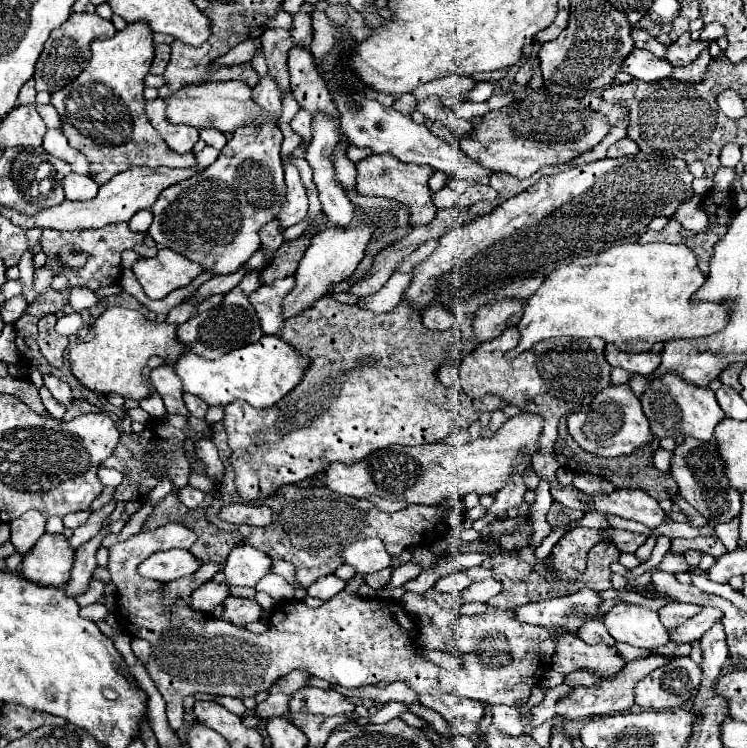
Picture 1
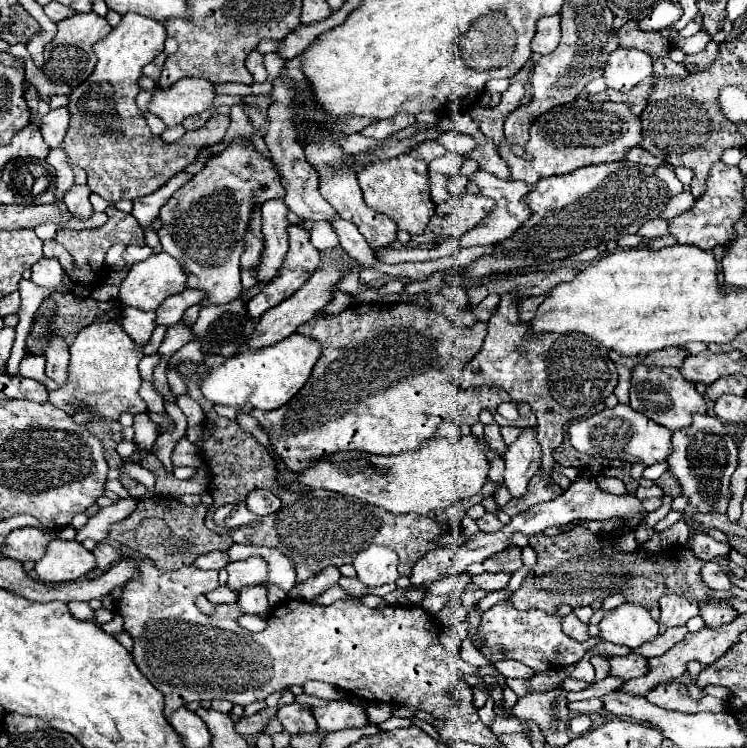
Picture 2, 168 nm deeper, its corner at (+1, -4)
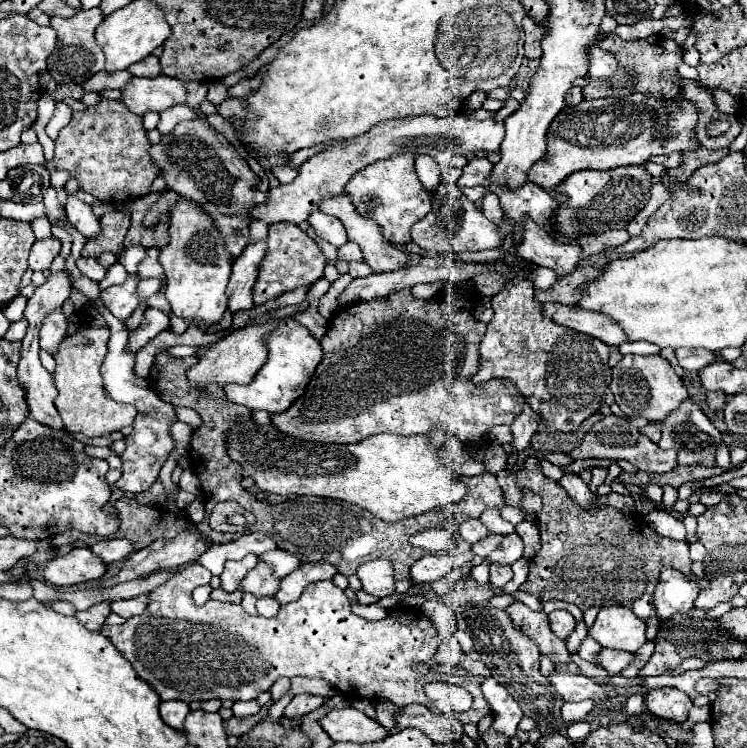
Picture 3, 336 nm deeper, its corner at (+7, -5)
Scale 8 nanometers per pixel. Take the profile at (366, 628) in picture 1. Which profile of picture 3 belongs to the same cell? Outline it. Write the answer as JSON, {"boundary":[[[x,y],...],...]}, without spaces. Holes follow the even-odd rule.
{"boundary":[[[191,562],[184,568],[178,569],[165,584],[157,586],[155,590],[151,590],[151,592],[147,594],[149,604],[147,604],[147,608],[143,610],[143,614],[129,618],[125,624],[116,626],[104,624],[103,628],[101,628],[101,634],[105,634],[105,636],[113,642],[113,646],[133,664],[135,672],[137,672],[149,686],[155,688],[155,692],[161,696],[161,700],[181,700],[181,702],[187,702],[187,704],[193,702],[193,700],[211,700],[211,698],[233,700],[233,702],[235,702],[235,700],[255,700],[261,692],[267,692],[267,690],[273,686],[273,682],[275,682],[277,678],[283,678],[283,676],[285,676],[285,678],[309,676],[309,678],[323,678],[323,680],[331,682],[331,684],[333,684],[339,692],[343,692],[343,694],[351,694],[351,692],[353,692],[353,698],[367,698],[367,700],[373,700],[373,698],[375,698],[375,700],[389,700],[389,702],[395,704],[395,702],[401,702],[399,698],[403,698],[403,696],[401,696],[401,690],[403,690],[405,686],[409,686],[409,682],[407,682],[405,678],[401,678],[401,674],[403,674],[403,672],[409,672],[409,676],[411,676],[411,704],[423,704],[423,706],[427,706],[427,708],[431,706],[429,698],[427,698],[425,692],[423,692],[423,686],[425,686],[427,682],[437,682],[437,680],[441,680],[441,674],[435,672],[435,666],[437,666],[437,662],[435,662],[435,652],[437,652],[441,640],[439,640],[437,630],[433,628],[431,620],[429,620],[419,608],[407,608],[407,610],[397,610],[397,608],[395,608],[395,610],[389,610],[387,616],[385,616],[383,620],[375,620],[375,622],[373,622],[373,620],[365,620],[365,618],[355,616],[355,614],[349,610],[349,606],[351,606],[349,598],[347,598],[345,592],[343,592],[341,588],[337,588],[331,580],[309,584],[309,586],[303,590],[301,598],[299,598],[297,602],[291,602],[291,604],[281,606],[281,608],[279,608],[279,614],[277,614],[275,618],[249,616],[249,614],[245,614],[245,610],[243,610],[239,604],[223,604],[223,602],[215,602],[215,600],[209,600],[209,602],[203,604],[203,606],[195,606],[193,600],[191,600],[191,590],[210,583],[211,577],[212,574],[209,570],[198,563]],[[413,664],[425,664],[429,670],[427,670],[425,674],[415,672]]]}

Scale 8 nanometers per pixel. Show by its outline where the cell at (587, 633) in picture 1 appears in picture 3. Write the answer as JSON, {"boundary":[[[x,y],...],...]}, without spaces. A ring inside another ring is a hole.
{"boundary":[[[555,610],[549,614],[549,624],[551,630],[555,632],[555,636],[567,640],[571,636],[571,632],[575,630],[575,618],[567,612],[567,610]]]}

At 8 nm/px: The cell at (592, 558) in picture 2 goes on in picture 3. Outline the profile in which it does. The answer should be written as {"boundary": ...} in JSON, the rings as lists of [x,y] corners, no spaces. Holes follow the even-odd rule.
{"boundary":[[[527,458],[519,472],[501,470],[497,474],[497,482],[503,488],[509,506],[521,508],[521,488],[531,490],[543,500],[543,510],[535,514],[533,520],[541,534],[541,550],[535,554],[535,558],[531,558],[527,582],[521,586],[523,592],[537,596],[541,602],[565,600],[577,604],[583,612],[593,604],[623,604],[631,608],[637,598],[651,598],[663,566],[673,566],[675,570],[689,574],[693,582],[701,584],[701,578],[691,572],[693,562],[689,558],[687,542],[663,538],[651,530],[641,516],[625,518],[613,506],[599,506],[591,510],[575,506],[559,482],[543,476],[537,458]],[[589,548],[597,548],[597,554],[591,560]],[[571,574],[581,574],[587,578],[571,578]]]}

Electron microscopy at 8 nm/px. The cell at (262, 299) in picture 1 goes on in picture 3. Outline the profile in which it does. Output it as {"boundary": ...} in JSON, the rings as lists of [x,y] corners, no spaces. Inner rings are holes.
{"boundary":[[[287,222],[271,224],[267,244],[269,244],[269,250],[259,268],[259,278],[253,288],[253,300],[257,306],[265,304],[269,300],[275,300],[281,294],[291,292],[295,288],[311,286],[315,280],[319,280],[323,276],[327,258],[323,256],[321,248],[297,224],[287,224]]]}

